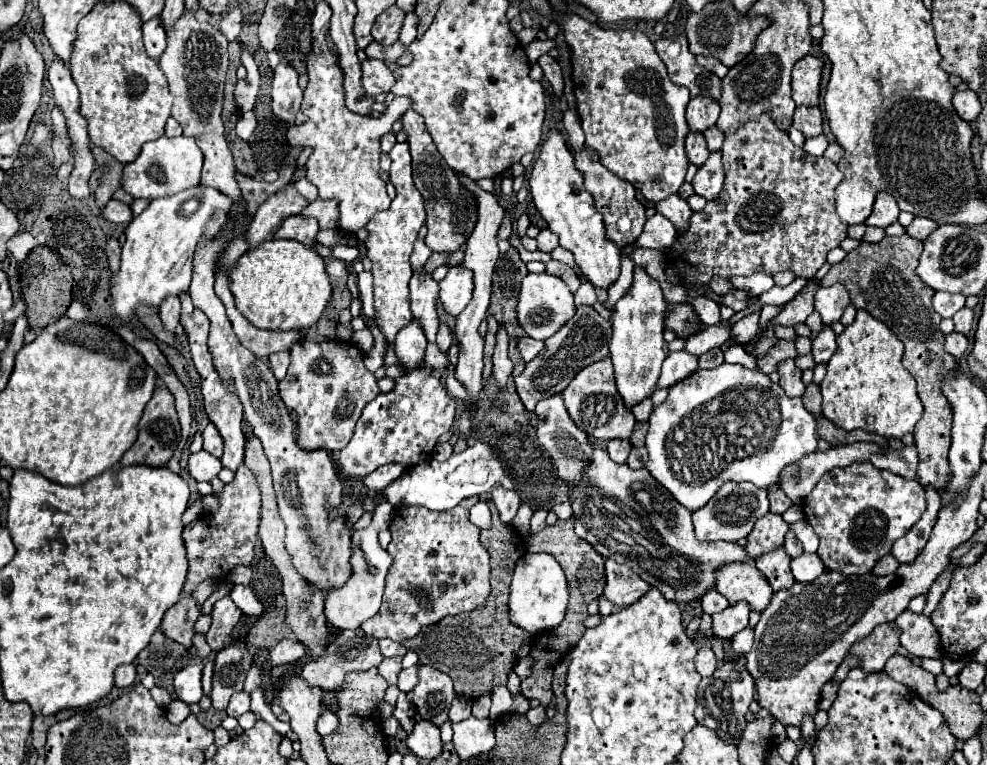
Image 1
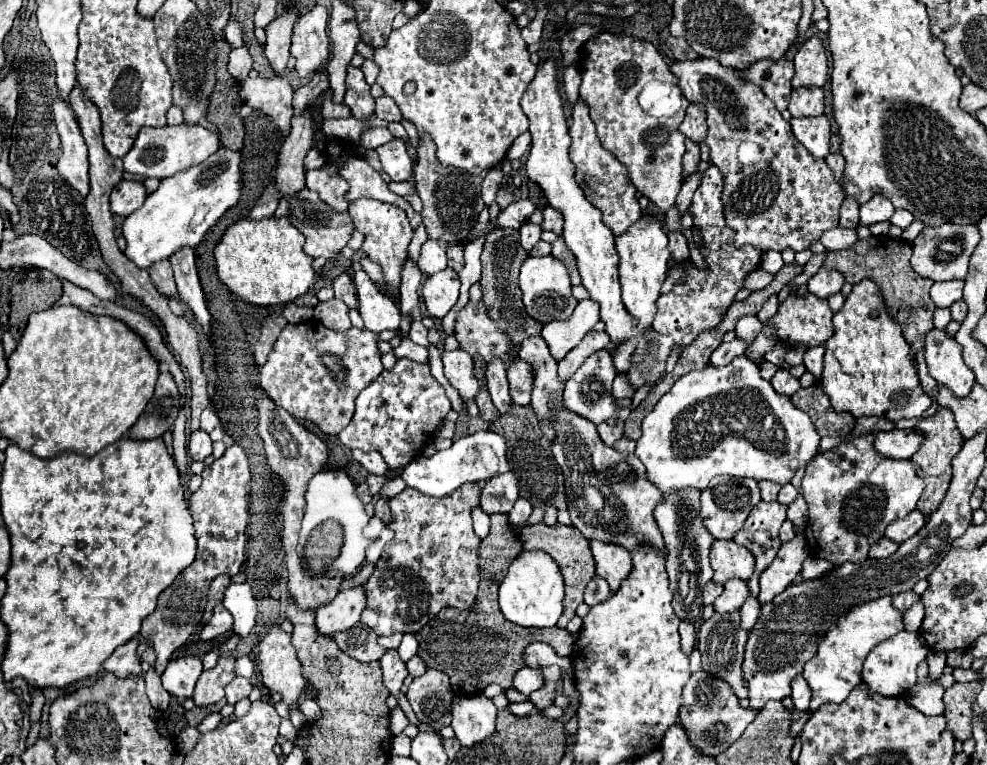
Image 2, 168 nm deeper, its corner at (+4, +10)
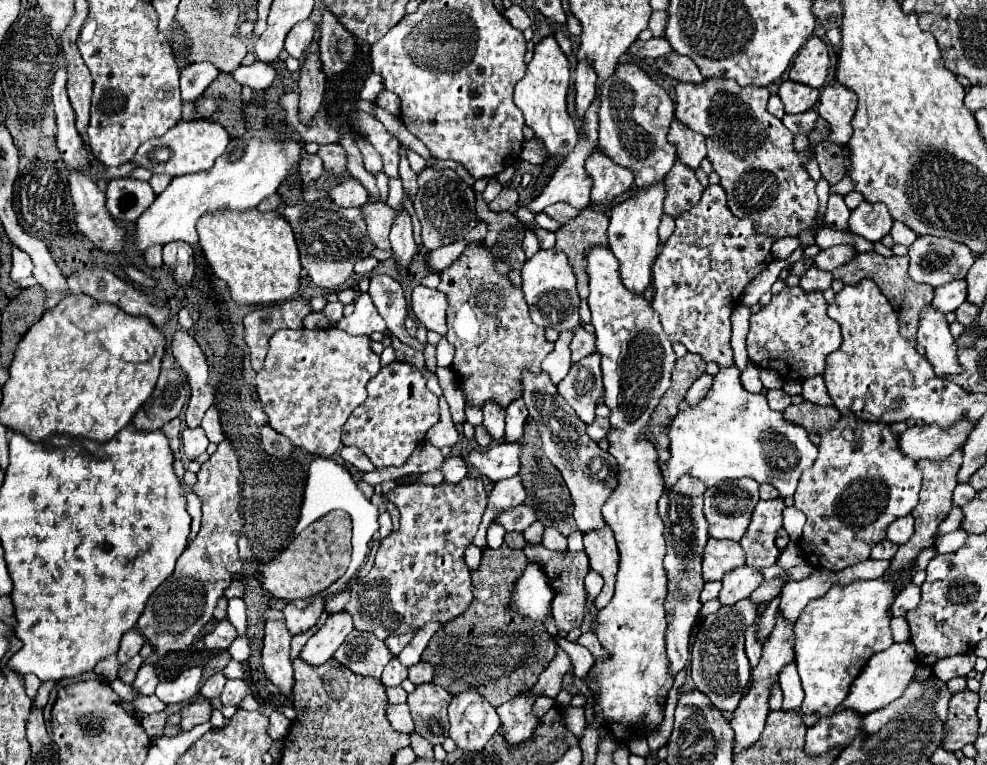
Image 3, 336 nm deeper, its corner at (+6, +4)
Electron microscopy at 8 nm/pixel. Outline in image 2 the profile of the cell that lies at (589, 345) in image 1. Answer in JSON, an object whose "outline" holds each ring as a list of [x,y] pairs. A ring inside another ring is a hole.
{"outline":[[[516,359],[508,367],[508,381],[510,381],[510,397],[518,405],[528,405],[530,395],[534,389],[534,371],[530,371],[530,365],[524,359]]]}

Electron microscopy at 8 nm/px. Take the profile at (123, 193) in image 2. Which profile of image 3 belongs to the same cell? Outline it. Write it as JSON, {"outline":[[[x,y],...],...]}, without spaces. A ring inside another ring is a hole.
{"outline":[[[132,177],[112,179],[106,189],[106,207],[116,221],[136,221],[154,199],[150,183]]]}

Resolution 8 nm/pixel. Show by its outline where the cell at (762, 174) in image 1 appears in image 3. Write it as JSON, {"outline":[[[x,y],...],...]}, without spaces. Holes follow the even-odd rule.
{"outline":[[[706,79],[702,85],[678,83],[676,117],[706,137],[708,159],[728,193],[728,209],[736,217],[752,217],[756,233],[776,239],[796,237],[802,229],[822,227],[824,219],[816,219],[816,183],[800,167],[792,133],[766,111],[768,97],[764,87],[740,87],[732,79]]]}

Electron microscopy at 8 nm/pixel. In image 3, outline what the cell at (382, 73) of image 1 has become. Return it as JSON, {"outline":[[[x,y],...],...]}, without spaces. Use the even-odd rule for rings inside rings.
{"outline":[[[372,73],[372,75],[366,79],[366,83],[364,83],[362,91],[360,91],[360,99],[370,101],[372,105],[376,105],[376,99],[378,99],[378,95],[380,95],[382,89],[384,89],[384,79],[382,79],[380,75],[374,75],[374,73]]]}

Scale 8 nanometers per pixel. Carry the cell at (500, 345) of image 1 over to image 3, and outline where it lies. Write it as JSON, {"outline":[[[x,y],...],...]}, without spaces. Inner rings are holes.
{"outline":[[[488,401],[482,411],[484,411],[484,423],[482,425],[492,435],[494,441],[502,441],[502,437],[504,437],[504,417],[506,417],[504,409],[498,407],[496,403]]]}

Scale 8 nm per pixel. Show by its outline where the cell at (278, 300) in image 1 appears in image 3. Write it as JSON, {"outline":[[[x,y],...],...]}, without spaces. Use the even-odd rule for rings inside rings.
{"outline":[[[222,209],[220,213],[206,213],[198,221],[198,235],[202,251],[214,271],[214,275],[228,283],[232,299],[238,305],[270,305],[276,301],[288,301],[296,295],[300,287],[300,257],[294,241],[294,233],[276,211],[262,213],[258,209],[246,209],[244,213],[236,213],[230,209]]]}

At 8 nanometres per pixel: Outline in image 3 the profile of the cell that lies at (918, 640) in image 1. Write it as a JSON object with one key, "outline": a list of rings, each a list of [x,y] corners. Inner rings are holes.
{"outline":[[[914,583],[906,585],[906,587],[896,595],[896,599],[894,599],[894,603],[892,603],[892,615],[894,615],[894,617],[906,615],[906,611],[914,609],[914,607],[918,605],[918,601],[920,601],[920,587],[916,587]]]}

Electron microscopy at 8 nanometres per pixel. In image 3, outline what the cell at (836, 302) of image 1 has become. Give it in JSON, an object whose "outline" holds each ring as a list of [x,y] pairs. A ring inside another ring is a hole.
{"outline":[[[810,265],[806,273],[800,277],[800,287],[804,291],[826,291],[832,283],[832,273],[816,269],[816,265]]]}

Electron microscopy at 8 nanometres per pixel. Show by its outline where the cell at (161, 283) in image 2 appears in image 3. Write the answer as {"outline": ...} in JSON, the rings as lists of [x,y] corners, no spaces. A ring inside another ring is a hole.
{"outline":[[[154,245],[152,249],[148,249],[148,251],[144,253],[144,257],[146,257],[146,263],[148,263],[150,267],[158,267],[158,265],[162,265],[162,247]]]}

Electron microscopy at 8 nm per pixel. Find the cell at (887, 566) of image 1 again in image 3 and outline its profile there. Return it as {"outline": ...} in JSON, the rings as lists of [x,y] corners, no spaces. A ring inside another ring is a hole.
{"outline":[[[884,539],[884,541],[880,541],[880,543],[872,549],[872,555],[870,555],[870,557],[872,557],[872,559],[892,559],[894,553],[896,553],[896,549],[898,549],[896,543]]]}

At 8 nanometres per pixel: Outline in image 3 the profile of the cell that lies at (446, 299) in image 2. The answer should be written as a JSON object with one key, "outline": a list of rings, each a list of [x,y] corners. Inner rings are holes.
{"outline":[[[414,287],[412,291],[412,311],[418,321],[428,329],[440,335],[446,335],[446,297],[436,289]]]}

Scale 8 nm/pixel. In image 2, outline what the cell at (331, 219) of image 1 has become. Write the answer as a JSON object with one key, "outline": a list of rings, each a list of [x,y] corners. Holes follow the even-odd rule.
{"outline":[[[328,165],[308,171],[306,187],[310,187],[310,191],[318,193],[318,197],[324,203],[328,203],[330,207],[334,207],[334,211],[348,211],[348,203],[344,199],[348,183],[344,179],[338,179],[336,173],[332,173],[332,171],[336,171],[336,169],[328,169]]]}

